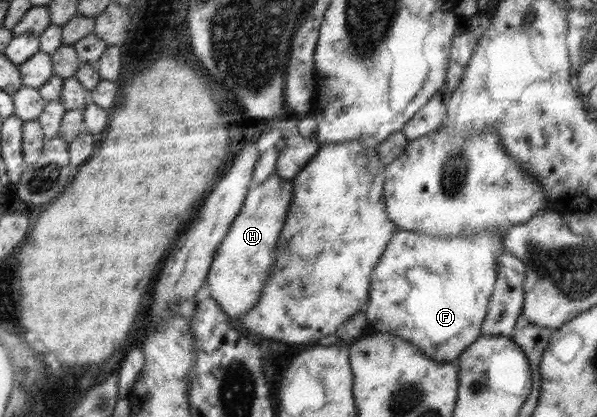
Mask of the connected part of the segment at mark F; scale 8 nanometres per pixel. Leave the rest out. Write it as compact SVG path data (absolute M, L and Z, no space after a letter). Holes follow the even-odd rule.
M497 226L497 228L491 228L491 230L479 230L479 232L471 232L471 234L459 234L458 236L428 236L423 232L411 232L410 230L402 230L397 228L394 233L392 240L388 243L384 254L380 257L378 264L374 267L373 273L371 274L371 285L369 290L369 297L363 306L362 311L366 315L368 329L374 331L380 331L380 333L387 333L399 337L402 340L416 346L426 357L432 358L432 360L438 363L454 363L457 362L457 358L460 354L471 346L478 337L481 336L481 326L484 322L486 313L488 312L488 303L490 302L490 295L493 293L495 282L497 279L497 256L504 252L504 250L498 249L500 243L496 245L494 238L501 238L507 231L507 226ZM408 272L414 272L414 278L406 278Z

